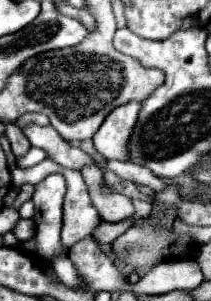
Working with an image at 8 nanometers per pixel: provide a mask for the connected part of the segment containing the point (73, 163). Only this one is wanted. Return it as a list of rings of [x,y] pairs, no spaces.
[[[30,123],[22,129],[22,133],[28,137],[32,147],[44,149],[48,153],[48,157],[54,159],[62,167],[82,169],[86,165],[96,165],[96,161],[88,153],[84,153],[82,149],[72,147],[70,143],[66,143],[52,125],[40,127],[40,125]]]

